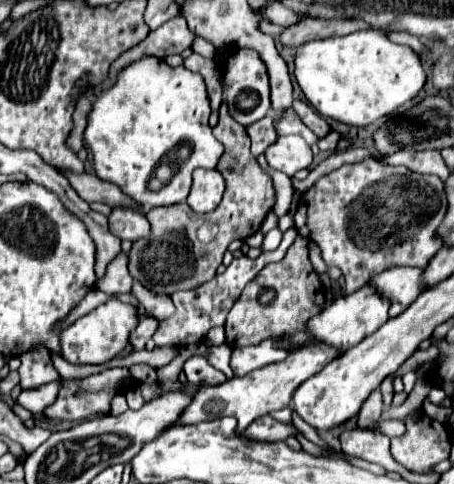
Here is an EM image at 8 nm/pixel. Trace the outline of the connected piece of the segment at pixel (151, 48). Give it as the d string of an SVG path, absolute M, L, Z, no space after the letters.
M176 16L172 20L168 20L166 24L162 24L160 28L152 30L140 44L136 44L134 48L130 48L128 52L124 52L110 68L110 80L104 86L110 86L110 82L114 80L114 74L124 68L126 64L152 54L158 58L166 58L172 54L182 54L184 50L192 48L192 42L196 40L194 32L190 32L190 28L186 28L186 20L182 20L182 16Z

